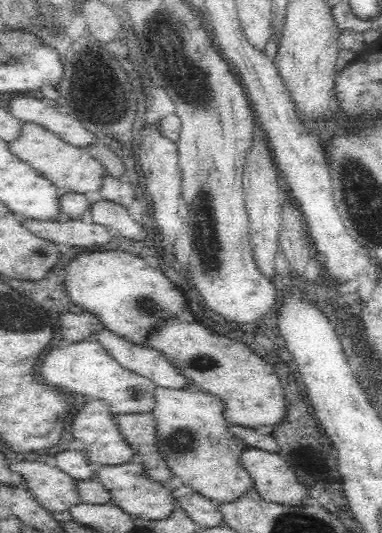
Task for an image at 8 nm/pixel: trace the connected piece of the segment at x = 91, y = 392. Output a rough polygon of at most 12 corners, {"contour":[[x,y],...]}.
{"contour":[[97,339],[42,364],[46,382],[116,414],[152,413],[159,386]]}

